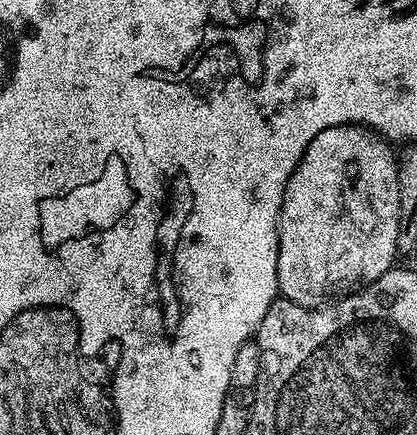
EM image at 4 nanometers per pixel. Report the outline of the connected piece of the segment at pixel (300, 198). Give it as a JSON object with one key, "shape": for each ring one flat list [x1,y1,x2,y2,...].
{"shape":[[339,125,322,131,310,143,310,147,302,155,294,175,286,183,284,202,280,208,280,238,278,239,278,293,285,301,293,301,307,309,320,307,325,304,324,297,339,299,347,297,349,293,355,293,357,289,378,279,387,269,393,268,392,261,398,254,400,243,400,216,398,215,398,157,393,146,385,141,379,133,363,125]]}

